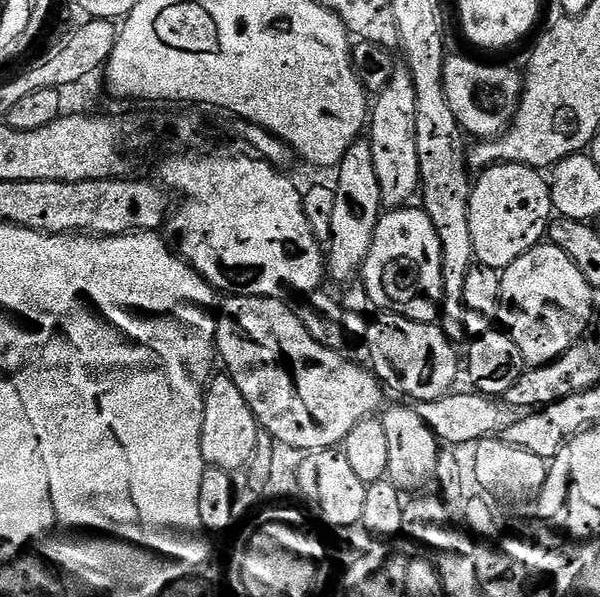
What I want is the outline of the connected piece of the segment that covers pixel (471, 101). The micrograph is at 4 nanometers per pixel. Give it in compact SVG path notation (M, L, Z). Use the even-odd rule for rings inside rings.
M471 58L443 59L445 100L449 100L460 127L475 140L498 138L511 125L523 101L523 79L524 75L511 66L486 66Z

